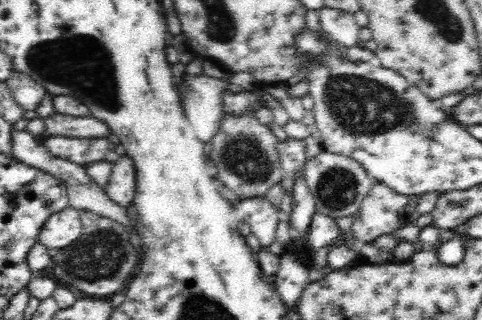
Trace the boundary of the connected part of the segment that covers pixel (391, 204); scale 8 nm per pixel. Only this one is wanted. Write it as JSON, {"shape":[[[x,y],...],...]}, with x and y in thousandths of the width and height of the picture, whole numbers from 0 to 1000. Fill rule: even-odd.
{"shape":[[[778,569],[761,616],[749,631],[745,659],[732,672],[728,725],[737,756],[774,759],[782,741],[807,734],[844,697],[861,697],[869,675],[890,666],[905,638],[907,600],[886,600],[882,613],[842,613],[820,603],[803,578]]]}

